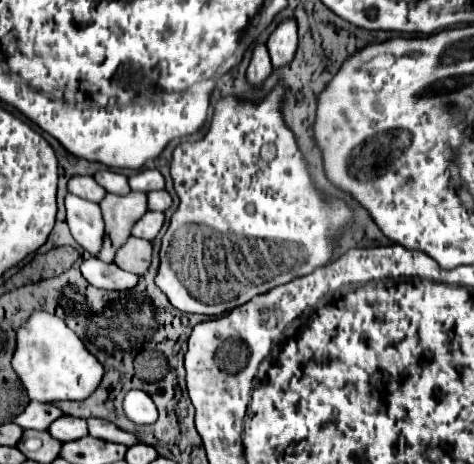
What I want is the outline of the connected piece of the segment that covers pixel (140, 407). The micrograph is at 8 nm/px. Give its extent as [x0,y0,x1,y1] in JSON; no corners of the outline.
[124,389,158,425]

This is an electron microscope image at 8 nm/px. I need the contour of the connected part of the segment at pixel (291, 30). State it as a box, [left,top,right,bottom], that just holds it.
[266,19,298,69]

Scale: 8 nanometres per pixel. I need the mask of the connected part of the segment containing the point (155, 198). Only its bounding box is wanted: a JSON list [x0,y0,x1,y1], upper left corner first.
[148,191,172,211]

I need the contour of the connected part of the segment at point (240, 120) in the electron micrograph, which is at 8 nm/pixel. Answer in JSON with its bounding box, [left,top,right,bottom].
[156,83,352,315]

